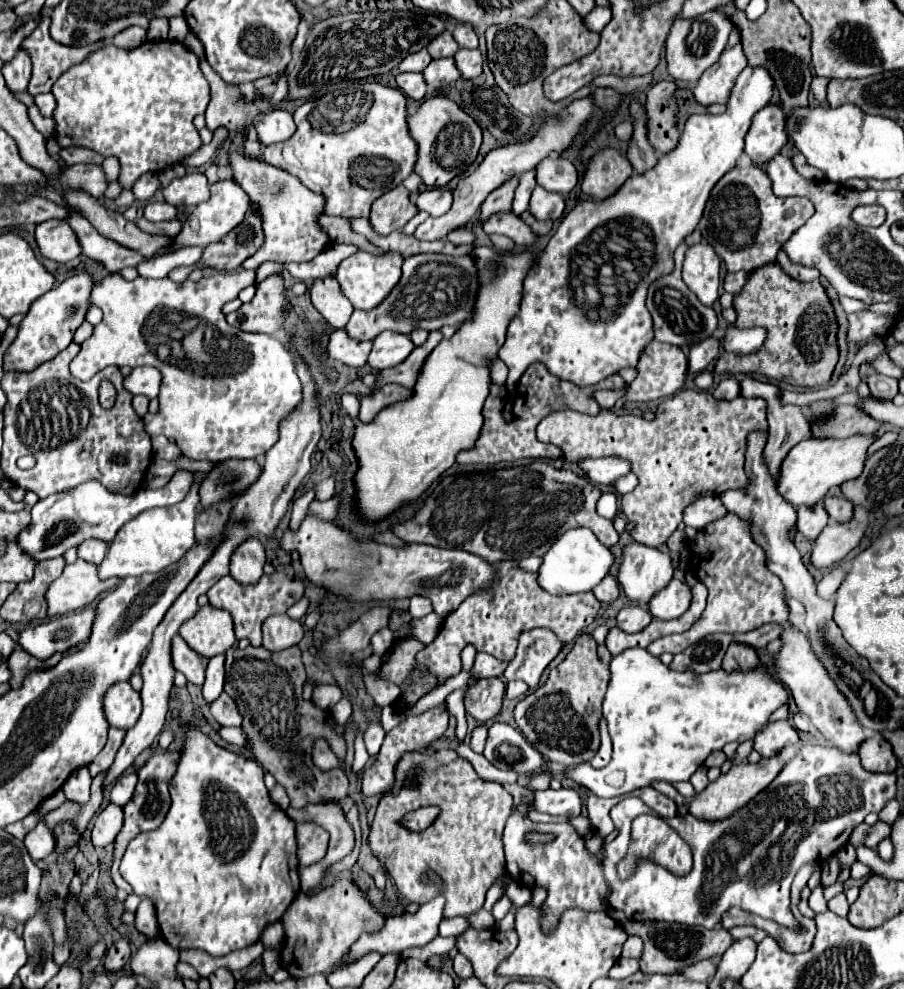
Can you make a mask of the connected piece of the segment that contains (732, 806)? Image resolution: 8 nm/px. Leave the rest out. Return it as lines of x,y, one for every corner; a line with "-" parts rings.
776,756
762,758
758,764
734,764
728,774
722,774
718,780
710,782
698,796
694,796
694,800
690,802
690,814
708,822
720,822
730,818
736,810
746,806
762,788
766,788
776,778
782,766
784,762

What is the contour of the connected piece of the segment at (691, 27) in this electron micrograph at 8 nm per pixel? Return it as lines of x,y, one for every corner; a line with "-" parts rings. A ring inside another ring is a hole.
710,10
706,14
700,14
696,18
684,20
678,18
672,24
672,30
668,34
668,44
666,44
666,60
668,60
668,74
674,80
686,80
686,82
696,82
706,68
710,68
722,54
728,36
732,32
732,22
724,18
720,12

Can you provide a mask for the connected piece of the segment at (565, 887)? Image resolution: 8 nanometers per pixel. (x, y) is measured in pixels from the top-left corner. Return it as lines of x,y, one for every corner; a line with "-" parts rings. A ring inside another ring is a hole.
512,812
504,828
504,852
506,870
514,880
520,880
528,888
546,888
548,896
540,906
540,926
544,932
554,932
560,916
570,908
594,912
604,912
608,908
612,888
604,878
604,866
600,862
604,860
604,848
592,854
570,824
536,824
518,812
-
530,832
554,834
554,840
532,844
526,840
526,834

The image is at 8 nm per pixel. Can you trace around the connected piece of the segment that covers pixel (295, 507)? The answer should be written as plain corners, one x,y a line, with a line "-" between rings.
312,490
300,494
300,496
294,500
294,504
292,504
292,514
290,514
290,528
292,528
292,530
294,530
294,528
296,528
296,530
300,528
304,516
306,516
306,512
308,512
308,504
310,504
312,500
314,500
314,492
312,492

